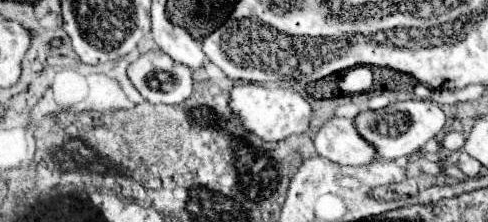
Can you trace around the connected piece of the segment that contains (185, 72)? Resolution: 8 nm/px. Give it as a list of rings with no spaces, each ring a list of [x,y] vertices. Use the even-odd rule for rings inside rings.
[[[159,50],[145,52],[131,62],[127,76],[151,104],[179,104],[191,96],[191,70]]]

